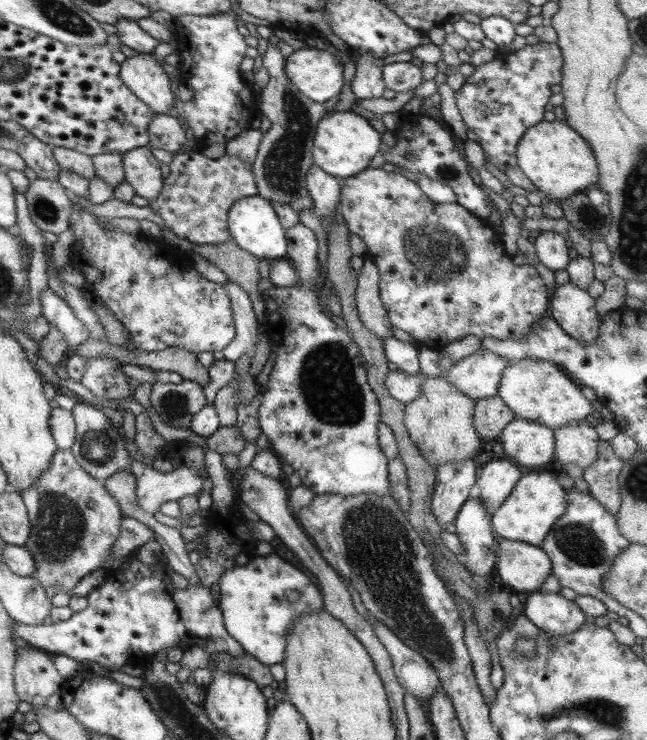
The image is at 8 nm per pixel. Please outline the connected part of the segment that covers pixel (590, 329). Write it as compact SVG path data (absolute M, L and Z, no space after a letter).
M568 282L558 285L550 299L550 316L570 338L577 340L582 346L591 344L598 338L601 322L595 299L588 291L580 290L575 284Z

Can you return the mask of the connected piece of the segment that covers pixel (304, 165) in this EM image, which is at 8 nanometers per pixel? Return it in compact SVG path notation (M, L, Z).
M268 44L266 52L262 54L262 62L268 71L269 82L260 93L262 103L258 103L258 112L271 120L272 127L264 133L253 161L254 183L258 187L258 196L271 203L289 204L299 215L302 210L314 210L314 199L306 190L306 173L313 165L313 140L318 123L328 115L327 108L324 103L314 102L302 94L287 77L287 59L278 45Z

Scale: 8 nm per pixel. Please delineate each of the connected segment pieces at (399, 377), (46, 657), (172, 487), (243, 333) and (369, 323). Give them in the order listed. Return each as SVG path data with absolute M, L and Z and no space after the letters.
M400 370L390 371L385 386L392 398L406 405L422 395L422 385L426 379L422 372L411 375Z
M30 645L20 647L18 652L13 672L19 700L28 702L35 710L42 708L65 679L56 671L52 655Z
M130 458L130 473L136 479L136 502L148 514L154 514L168 501L179 501L182 497L198 494L209 485L202 471L194 467L175 468L173 472L162 473L152 467Z
M232 281L224 283L223 287L230 298L232 318L235 322L235 335L223 350L223 358L236 361L242 354L247 354L251 358L254 355L258 328L260 328L251 296Z
M366 257L363 262L363 267L360 269L357 276L357 291L356 291L357 309L363 323L383 342L383 338L393 335L392 324L387 315L387 308L383 305L379 295L379 270L375 262Z

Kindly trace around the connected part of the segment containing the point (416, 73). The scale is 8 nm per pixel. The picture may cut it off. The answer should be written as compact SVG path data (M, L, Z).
M394 62L384 65L381 73L385 88L394 92L410 92L424 82L423 70L410 62Z

